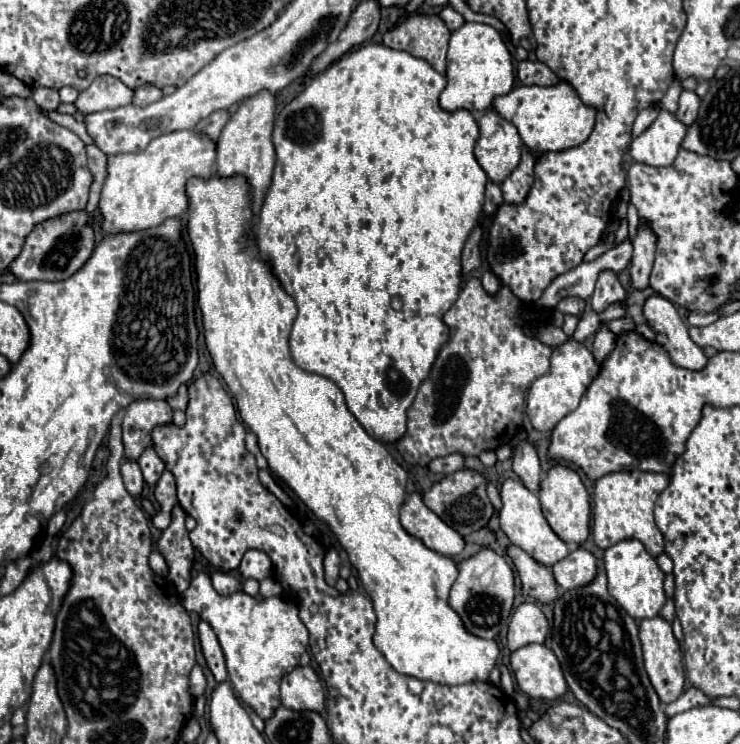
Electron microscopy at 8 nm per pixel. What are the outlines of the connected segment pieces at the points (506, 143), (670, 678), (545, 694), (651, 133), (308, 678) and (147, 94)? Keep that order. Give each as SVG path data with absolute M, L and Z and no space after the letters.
M493 109L479 119L479 141L475 145L475 157L495 185L501 185L505 177L519 165L523 143L509 121L499 117Z
M655 617L655 619L643 619L639 623L639 639L643 645L643 659L645 659L645 671L649 675L649 681L653 685L653 689L657 691L659 699L663 705L673 703L681 693L683 693L683 685L685 685L685 669L681 663L681 647L673 637L673 629L671 623Z
M525 645L511 653L511 671L523 693L533 699L559 699L567 683L555 653L545 645Z
M661 111L653 125L631 141L631 157L637 163L667 167L675 161L681 143L685 139L687 125L683 125L675 113Z
M295 667L281 681L281 705L293 711L317 711L325 709L325 693L317 673L307 667Z
M155 85L139 87L139 89L135 89L133 105L137 105L137 107L145 107L145 105L149 105L149 103L153 103L153 101L161 99L161 97L163 97L163 91L161 91L161 89L157 89Z

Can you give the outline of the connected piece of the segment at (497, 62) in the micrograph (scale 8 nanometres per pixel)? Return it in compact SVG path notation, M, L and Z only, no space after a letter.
M465 23L461 29L451 33L447 51L447 87L439 97L445 111L489 109L495 97L507 95L513 89L513 83L515 73L511 53L493 27L483 23Z

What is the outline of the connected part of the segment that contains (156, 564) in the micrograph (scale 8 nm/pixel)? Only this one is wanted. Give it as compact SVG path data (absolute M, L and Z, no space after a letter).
M155 549L153 553L151 553L151 557L149 557L149 565L151 565L151 569L159 575L159 577L167 577L167 563L165 563L165 559L163 559L163 555Z

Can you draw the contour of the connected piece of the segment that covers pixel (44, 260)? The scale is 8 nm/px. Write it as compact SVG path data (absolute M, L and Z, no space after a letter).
M79 209L79 211L69 211L59 217L47 219L43 223L37 223L33 231L25 237L19 257L9 263L9 271L19 281L67 279L67 275L73 275L91 257L91 251L95 247L95 231L93 231L91 219L93 215L89 215L87 209Z

